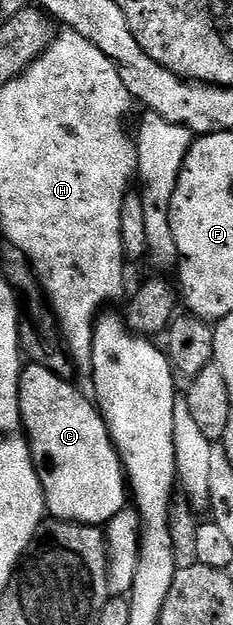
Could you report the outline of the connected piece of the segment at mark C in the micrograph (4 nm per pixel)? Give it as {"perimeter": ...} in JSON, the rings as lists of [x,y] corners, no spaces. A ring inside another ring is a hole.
{"perimeter":[[[27,363],[22,370],[22,381],[20,382],[20,410],[22,411],[22,426],[30,441],[30,457],[34,459],[34,469],[38,471],[38,477],[42,483],[42,491],[46,494],[46,510],[54,520],[70,520],[74,524],[93,524],[95,526],[105,526],[109,524],[113,516],[121,508],[128,504],[128,481],[122,466],[122,460],[114,448],[114,441],[110,439],[110,431],[102,421],[102,414],[97,407],[87,397],[83,396],[77,387],[70,385],[71,381],[65,376],[58,376],[45,363]]]}

